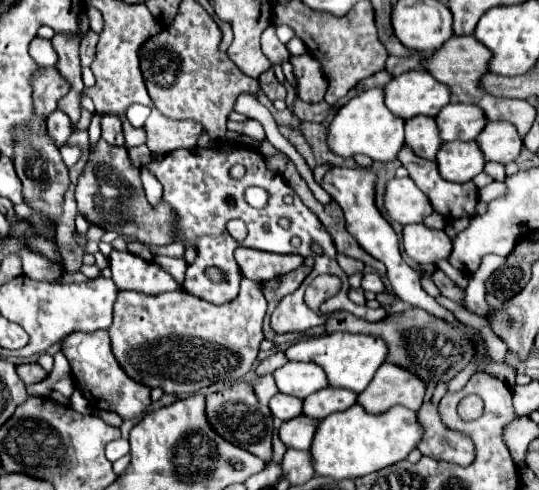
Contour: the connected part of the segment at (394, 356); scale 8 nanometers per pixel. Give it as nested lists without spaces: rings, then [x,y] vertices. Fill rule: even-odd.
[[[410,308],[400,314],[386,316],[380,322],[368,322],[368,320],[358,320],[350,316],[350,312],[336,312],[326,320],[326,332],[358,332],[358,334],[372,334],[378,336],[386,342],[388,346],[388,356],[386,362],[398,364],[400,368],[406,368],[408,372],[414,372],[426,386],[430,384],[440,384],[448,382],[454,378],[460,370],[464,370],[470,360],[472,360],[472,346],[458,334],[454,332],[444,320],[432,316],[430,312],[422,308]]]

